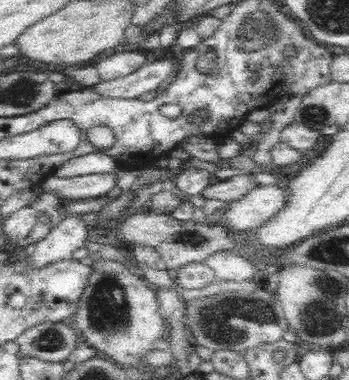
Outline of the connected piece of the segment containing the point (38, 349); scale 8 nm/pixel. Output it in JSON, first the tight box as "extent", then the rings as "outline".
{"extent":[16,322,80,361],"outline":[[[65,322],[42,323],[16,339],[20,354],[24,357],[36,357],[42,361],[68,361],[68,356],[75,352],[80,340],[78,331]]]}

